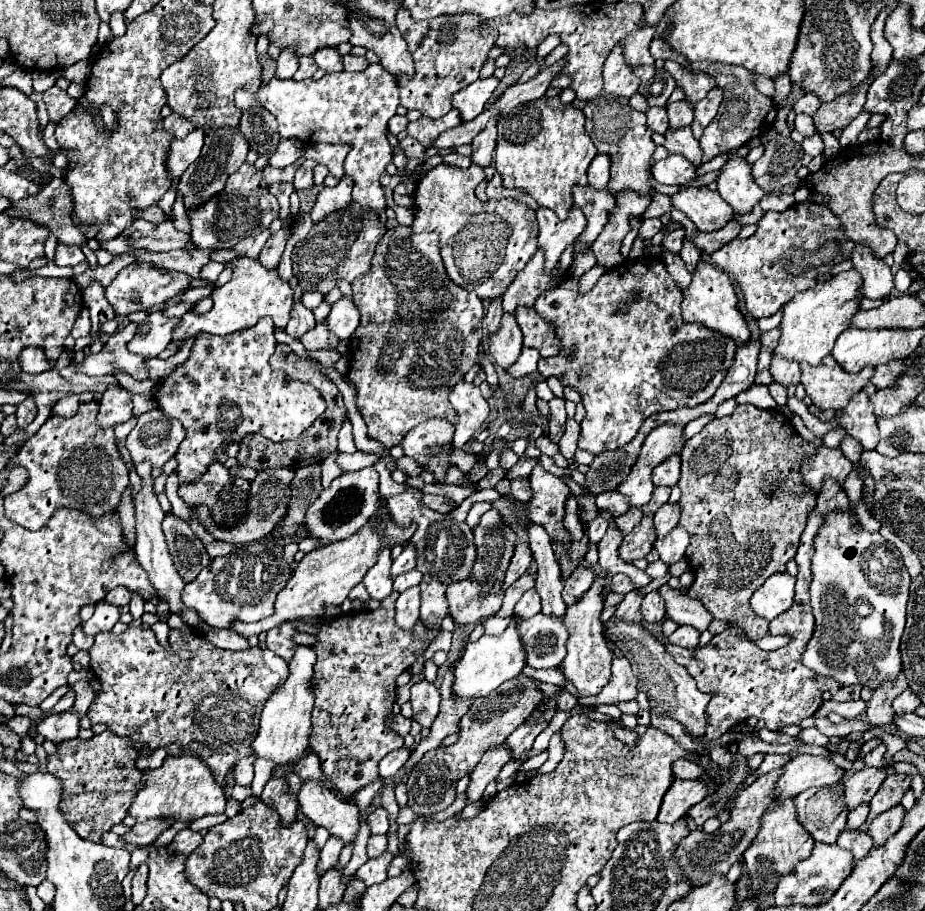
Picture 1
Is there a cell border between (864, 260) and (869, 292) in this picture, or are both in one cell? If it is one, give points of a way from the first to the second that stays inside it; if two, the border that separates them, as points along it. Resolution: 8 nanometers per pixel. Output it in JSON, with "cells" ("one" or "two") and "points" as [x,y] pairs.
{"cells":"one","points":[[870,276]]}

